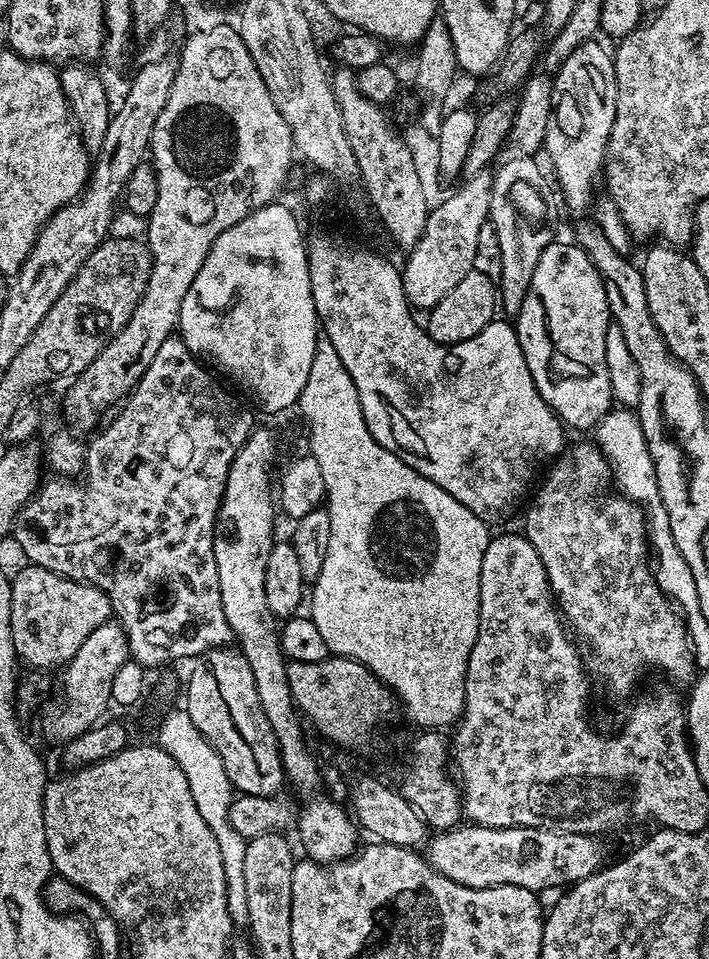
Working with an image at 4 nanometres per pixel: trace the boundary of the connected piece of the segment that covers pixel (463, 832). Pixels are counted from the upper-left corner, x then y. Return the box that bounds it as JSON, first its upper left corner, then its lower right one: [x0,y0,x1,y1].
[426,823,602,894]

